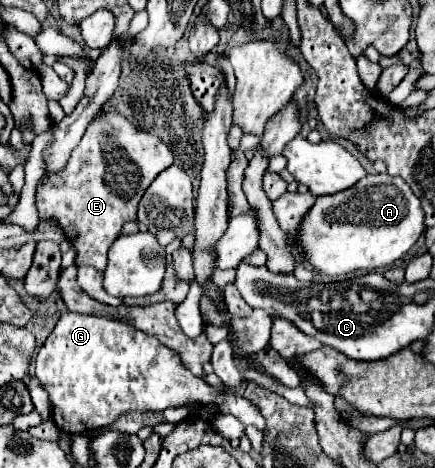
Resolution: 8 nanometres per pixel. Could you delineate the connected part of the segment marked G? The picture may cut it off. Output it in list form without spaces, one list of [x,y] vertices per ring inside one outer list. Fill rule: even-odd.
[[[63,312],[37,354],[35,376],[49,392],[53,422],[67,434],[87,434],[89,430],[105,428],[125,412],[163,412],[187,404],[213,406],[217,414],[231,414],[241,424],[253,424],[265,432],[265,418],[251,400],[197,378],[179,360],[177,352],[115,318]]]

